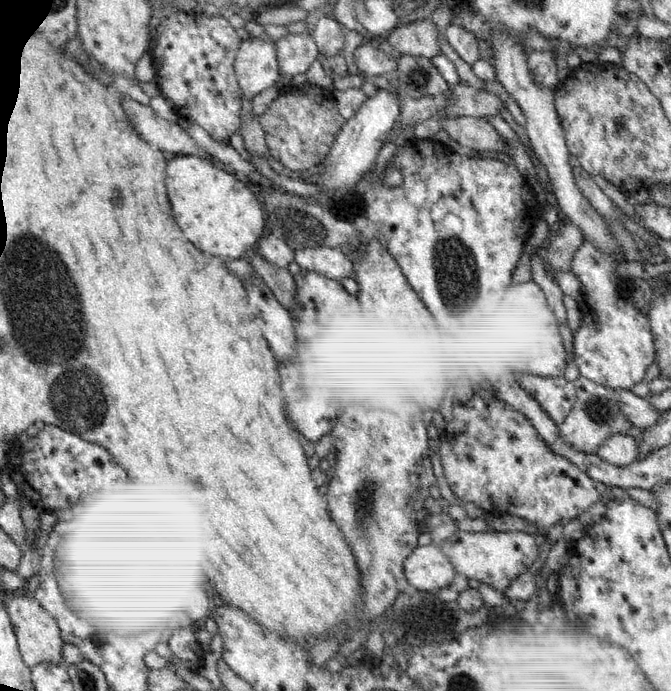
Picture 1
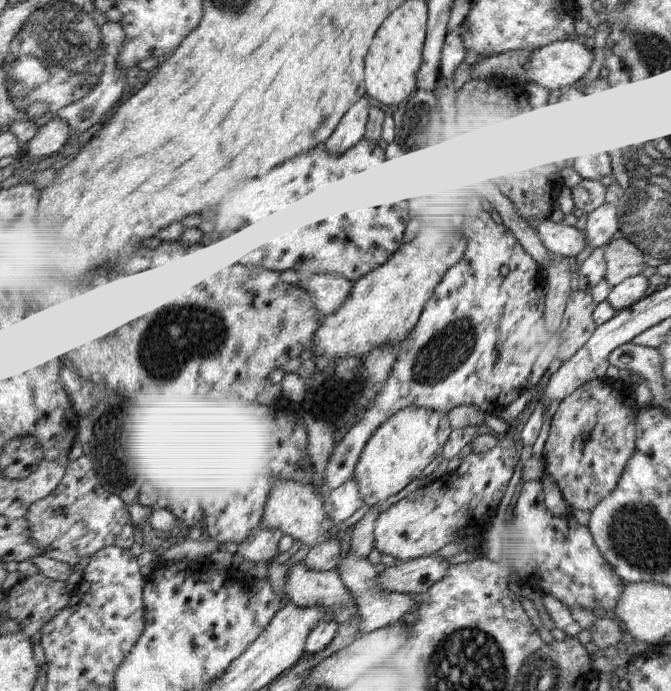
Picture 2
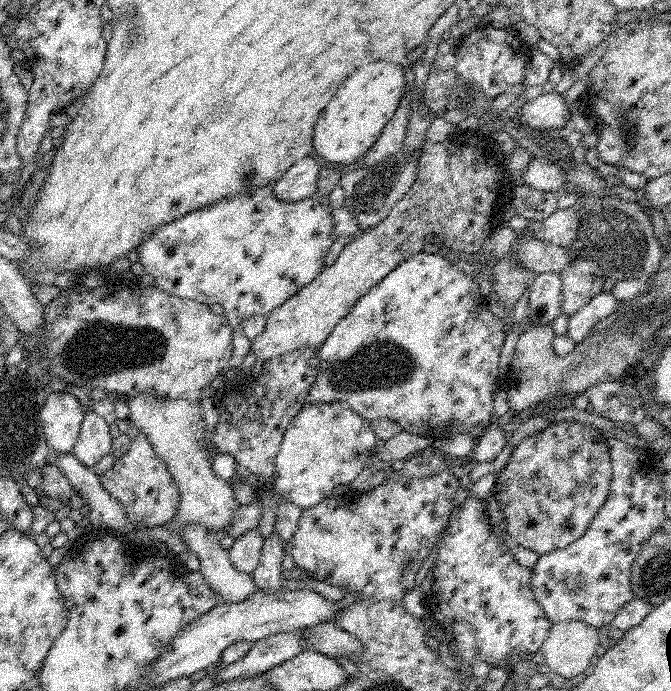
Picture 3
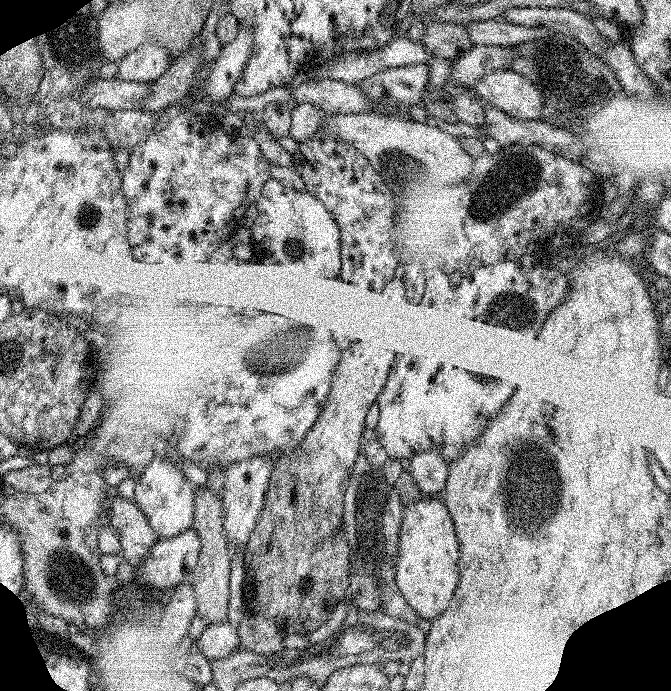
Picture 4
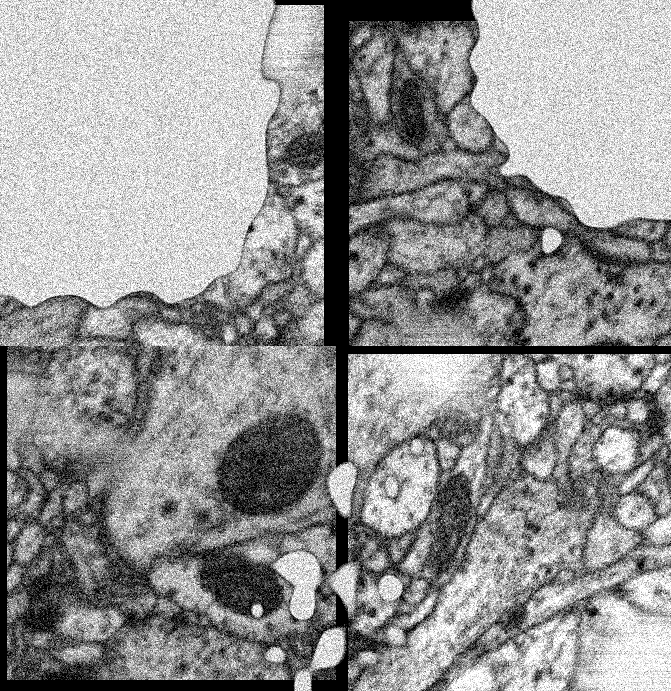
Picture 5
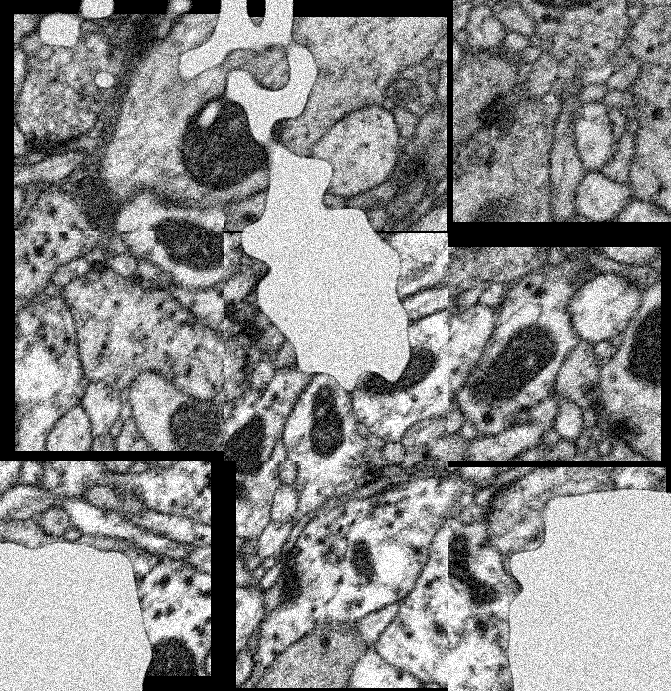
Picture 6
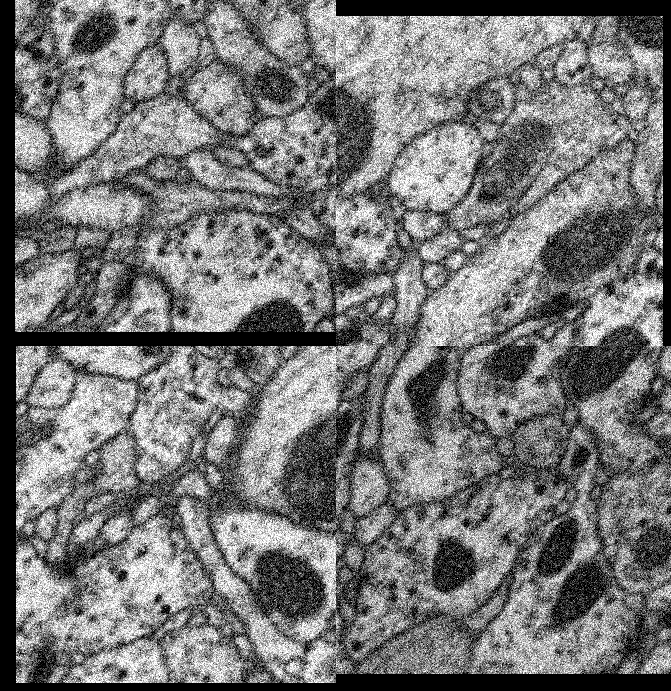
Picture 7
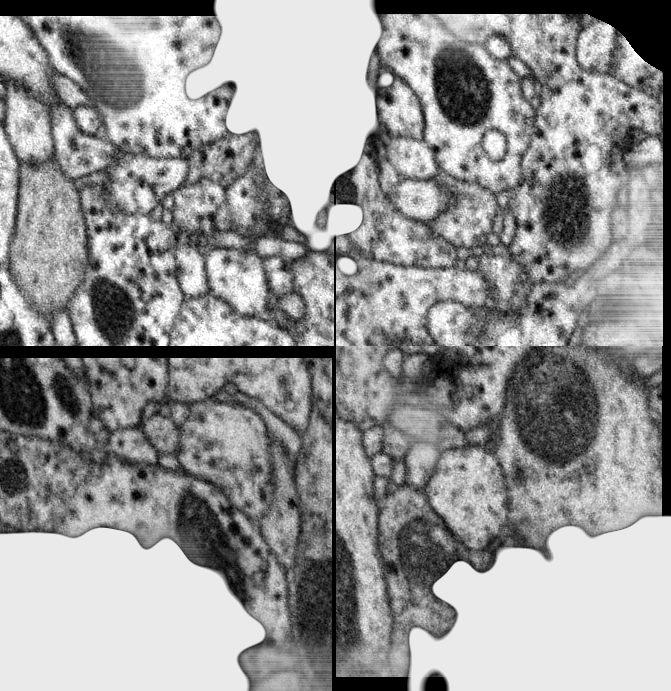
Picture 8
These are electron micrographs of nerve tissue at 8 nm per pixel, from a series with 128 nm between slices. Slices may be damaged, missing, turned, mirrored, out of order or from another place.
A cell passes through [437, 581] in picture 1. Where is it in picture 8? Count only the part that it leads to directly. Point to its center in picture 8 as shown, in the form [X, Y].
[396, 106]

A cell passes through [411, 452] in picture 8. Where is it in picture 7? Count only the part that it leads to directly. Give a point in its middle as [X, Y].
[421, 226]

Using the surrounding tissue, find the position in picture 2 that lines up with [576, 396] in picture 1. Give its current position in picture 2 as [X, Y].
[357, 512]

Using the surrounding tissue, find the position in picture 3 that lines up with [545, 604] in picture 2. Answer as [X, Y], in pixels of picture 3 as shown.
[460, 643]

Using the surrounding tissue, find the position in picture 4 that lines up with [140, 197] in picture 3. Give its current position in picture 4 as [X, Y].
[570, 318]

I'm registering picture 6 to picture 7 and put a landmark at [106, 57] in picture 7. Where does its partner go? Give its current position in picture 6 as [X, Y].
[30, 414]

